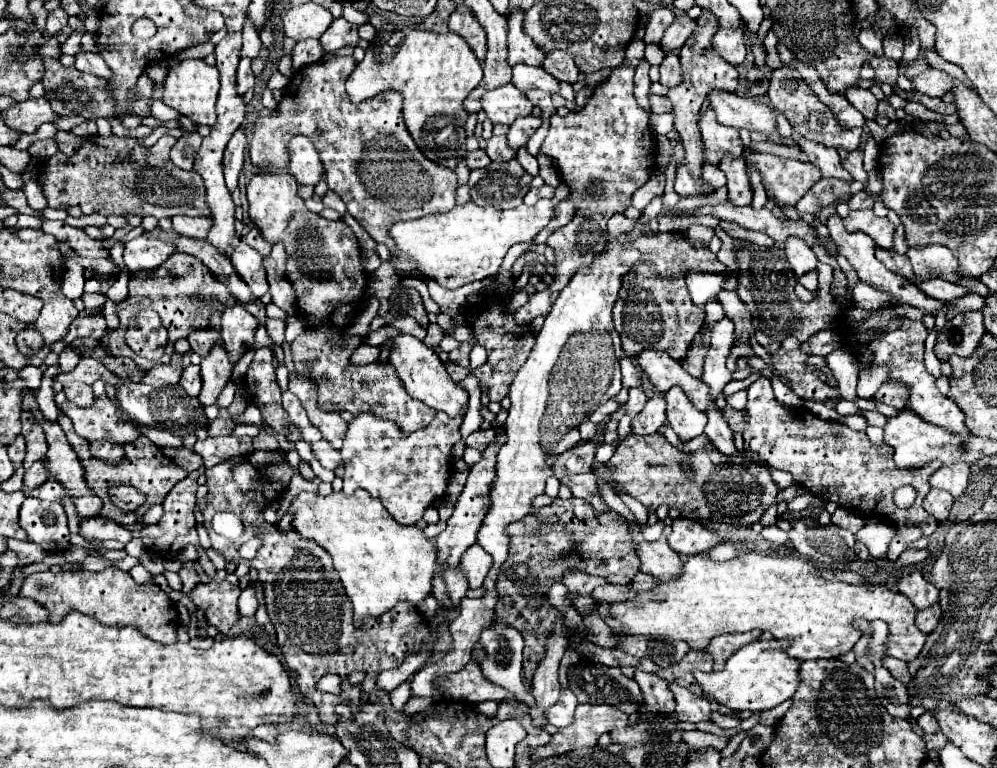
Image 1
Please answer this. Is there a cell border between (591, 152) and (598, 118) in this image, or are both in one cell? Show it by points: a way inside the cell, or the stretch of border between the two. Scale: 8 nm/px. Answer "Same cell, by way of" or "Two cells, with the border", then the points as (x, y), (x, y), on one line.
Same cell, by way of (601, 144)

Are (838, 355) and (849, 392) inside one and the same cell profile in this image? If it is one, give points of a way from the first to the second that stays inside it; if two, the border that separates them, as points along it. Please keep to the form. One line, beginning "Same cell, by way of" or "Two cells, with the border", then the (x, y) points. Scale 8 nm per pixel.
Same cell, by way of (845, 374)

